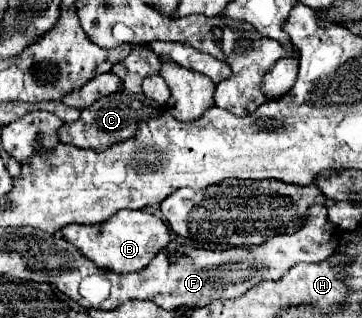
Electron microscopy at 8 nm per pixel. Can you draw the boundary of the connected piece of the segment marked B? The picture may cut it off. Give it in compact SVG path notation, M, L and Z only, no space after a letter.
M119 210L109 220L95 226L67 224L61 230L61 236L79 248L79 252L95 262L101 270L115 274L131 274L145 268L169 244L169 230L165 222L143 210Z

